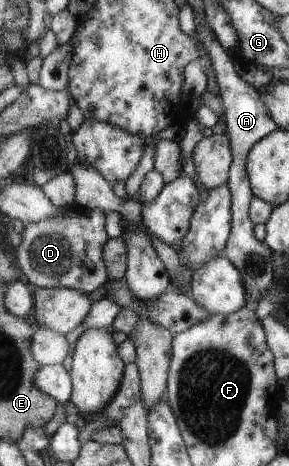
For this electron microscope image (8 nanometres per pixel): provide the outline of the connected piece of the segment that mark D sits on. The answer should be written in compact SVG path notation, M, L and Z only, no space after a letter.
M77 205L65 206L66 213L47 220L24 224L22 240L16 249L16 262L29 280L31 287L69 287L85 294L95 292L111 280L104 259L104 244L110 239L106 229L106 211L100 208L88 209Z

